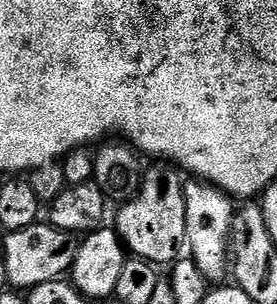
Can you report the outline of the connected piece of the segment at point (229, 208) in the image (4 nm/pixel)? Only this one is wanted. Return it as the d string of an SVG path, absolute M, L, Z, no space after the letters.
M198 179L188 180L184 184L183 194L185 195L185 235L189 256L197 263L197 267L201 267L201 275L205 275L208 282L222 282L219 280L229 273L229 242L231 224L237 208L236 202L216 185Z

